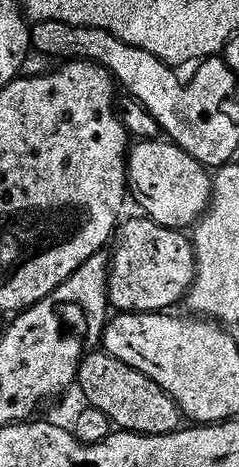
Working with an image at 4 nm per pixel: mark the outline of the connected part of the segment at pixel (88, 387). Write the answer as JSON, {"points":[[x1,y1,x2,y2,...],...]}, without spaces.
{"points":[[104,351,86,354,77,371,77,380,77,387,86,399,84,402,99,409,118,430,133,431,140,435,166,435,180,430,182,426,181,412,161,386]]}

